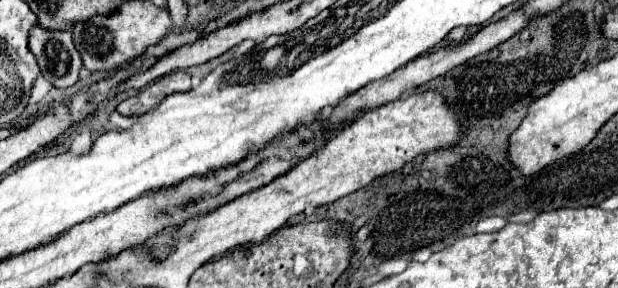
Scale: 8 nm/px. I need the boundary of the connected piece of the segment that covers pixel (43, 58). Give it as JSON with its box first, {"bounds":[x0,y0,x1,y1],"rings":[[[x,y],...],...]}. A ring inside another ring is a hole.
{"bounds":[28,28,82,88],"rings":[[[32,28],[28,48],[38,60],[40,72],[56,86],[70,88],[78,80],[82,60],[72,42],[72,32],[46,32],[46,28]]]}

